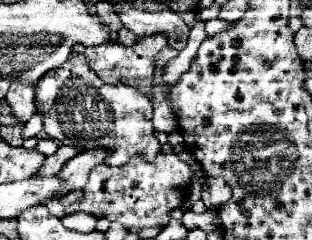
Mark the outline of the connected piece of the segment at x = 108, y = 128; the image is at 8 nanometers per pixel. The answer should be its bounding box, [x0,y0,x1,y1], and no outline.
[36,53,160,165]

